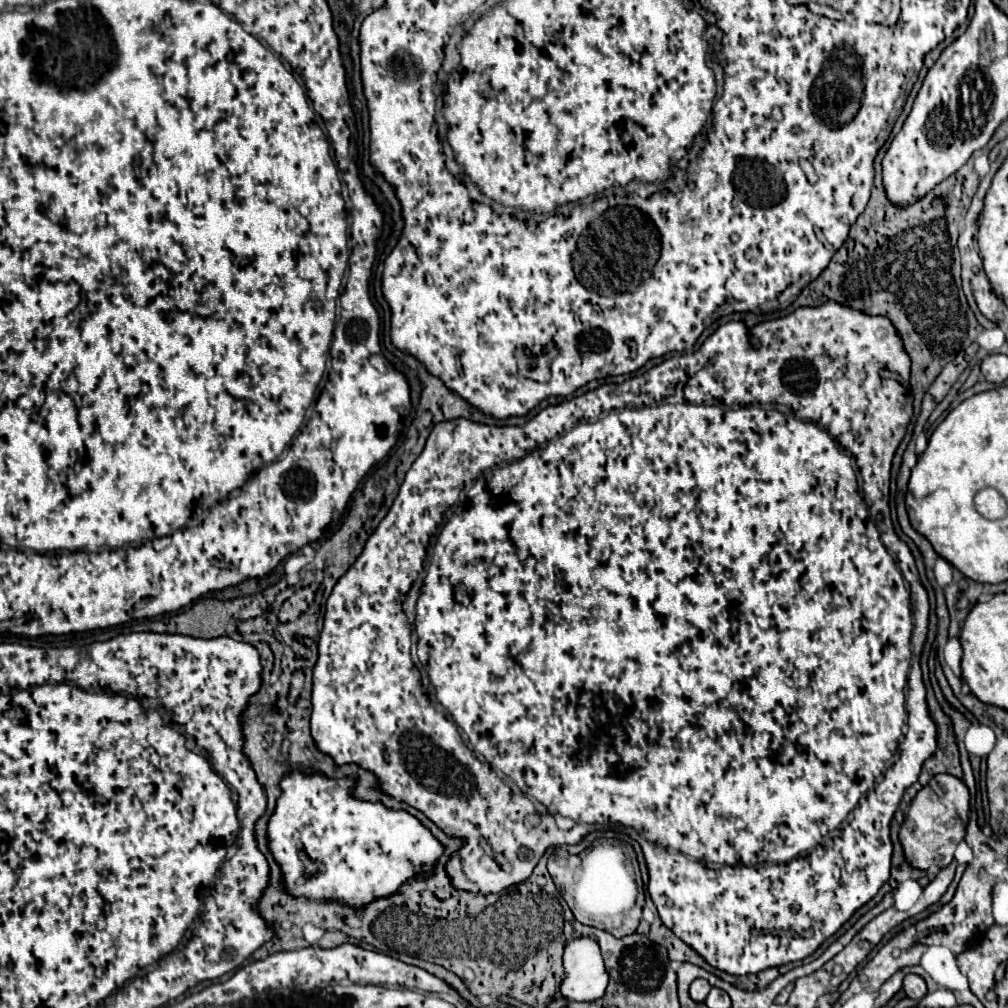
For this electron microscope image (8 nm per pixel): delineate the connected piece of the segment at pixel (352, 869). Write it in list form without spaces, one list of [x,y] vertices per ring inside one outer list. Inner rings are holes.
[[[296,770],[284,776],[280,788],[282,796],[278,798],[276,812],[268,822],[268,838],[276,862],[282,866],[284,884],[288,892],[294,892],[296,896],[312,900],[334,898],[358,908],[374,898],[390,896],[418,870],[430,870],[442,854],[440,842],[408,812],[388,810],[380,802],[370,804],[352,798],[350,780],[328,780],[318,774],[306,776],[302,770]]]

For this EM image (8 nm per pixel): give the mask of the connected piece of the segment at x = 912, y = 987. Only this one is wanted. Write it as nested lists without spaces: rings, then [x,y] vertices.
[[[908,974],[904,978],[904,992],[906,992],[908,998],[916,998],[916,1000],[924,998],[926,996],[926,982],[924,982],[924,978],[920,978],[918,974]]]

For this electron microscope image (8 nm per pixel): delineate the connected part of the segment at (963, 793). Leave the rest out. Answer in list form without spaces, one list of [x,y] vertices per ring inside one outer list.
[[[950,774],[934,776],[912,800],[898,832],[898,840],[904,850],[906,862],[912,868],[924,872],[932,866],[936,866],[938,870],[948,866],[954,860],[956,846],[966,836],[968,814],[970,814],[970,792],[966,784]]]

